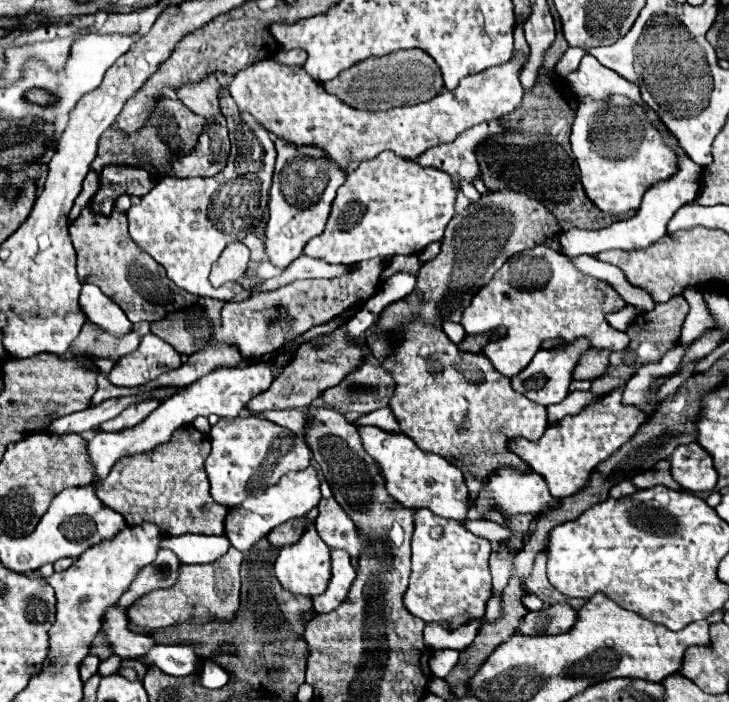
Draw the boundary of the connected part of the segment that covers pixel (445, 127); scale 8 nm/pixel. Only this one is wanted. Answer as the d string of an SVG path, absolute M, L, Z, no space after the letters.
M518 53L502 65L464 77L456 91L442 91L434 99L420 105L394 107L390 111L376 113L358 111L338 103L334 95L326 93L322 83L314 81L304 71L304 67L280 65L272 57L260 59L248 69L238 71L228 89L238 107L250 111L250 115L258 119L258 123L262 123L270 133L282 135L282 139L290 143L314 143L324 147L334 163L348 169L364 159L374 159L384 149L394 151L402 159L406 157L414 161L418 155L422 155L422 151L440 143L450 143L462 131L478 123L504 117L522 101L524 89L518 79L522 65L524 55Z

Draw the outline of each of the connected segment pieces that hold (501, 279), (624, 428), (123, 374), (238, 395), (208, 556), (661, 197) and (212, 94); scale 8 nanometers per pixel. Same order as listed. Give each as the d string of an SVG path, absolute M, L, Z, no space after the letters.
M540 245L510 257L494 279L474 295L472 303L462 313L460 323L466 333L491 332L498 325L508 329L502 339L484 347L482 353L490 359L496 371L510 379L532 361L546 339L574 341L586 335L592 339L594 349L626 349L628 335L614 331L604 321L604 315L622 307L624 299L610 283L578 271L566 255Z
M616 387L578 415L566 417L564 423L548 427L538 441L528 441L524 437L512 439L510 451L530 463L530 467L546 479L552 497L570 497L586 485L590 469L594 469L598 461L608 459L614 451L618 451L618 447L622 447L622 443L626 443L626 439L630 439L630 435L634 435L640 423L646 423L646 415L642 415L642 411L636 407L622 407L620 399L622 387Z
M148 333L142 337L136 351L114 363L108 381L116 387L140 387L180 365L182 361L178 351L160 337Z
M250 363L244 367L222 367L222 369L214 369L212 373L204 375L202 379L198 379L196 383L192 383L190 387L182 389L178 395L172 395L170 399L162 401L160 407L156 411L150 413L150 417L146 421L142 421L140 425L120 431L120 433L104 433L98 431L92 435L92 439L88 441L88 451L90 457L94 461L96 467L96 479L104 479L112 465L124 457L124 455L134 455L134 453L142 453L142 451L152 451L154 447L166 443L172 433L186 425L192 423L198 415L212 415L216 413L218 417L236 417L240 415L248 401L256 395L260 395L262 391L266 391L266 387L270 387L270 383L274 381L272 371L270 371L270 363Z
M178 535L178 537L166 537L162 541L162 547L172 549L182 563L210 563L224 555L224 551L230 547L228 539L224 535L208 537L208 535Z
M672 137L672 145L674 151L680 159L678 163L678 173L674 173L670 179L656 183L656 187L650 187L643 196L640 209L634 217L624 219L624 221L616 221L610 227L604 227L600 231L590 231L590 229L572 228L562 232L559 242L564 253L569 257L579 255L596 255L600 251L608 251L608 249L638 249L638 247L648 247L650 243L656 243L662 235L666 235L666 223L670 221L670 217L688 201L694 199L696 191L698 191L698 171L702 171L698 165L692 163L692 159L686 157L686 153L678 147L678 141Z
M210 73L198 83L186 83L176 91L176 97L194 113L202 115L204 119L218 119L222 117L220 107L218 107L218 79Z

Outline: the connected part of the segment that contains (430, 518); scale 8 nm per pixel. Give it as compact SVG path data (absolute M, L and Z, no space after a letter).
M418 509L414 519L412 573L404 605L422 621L438 623L446 629L456 629L470 619L480 619L486 609L486 599L492 595L488 569L490 541L468 533L464 521L442 519L430 509Z

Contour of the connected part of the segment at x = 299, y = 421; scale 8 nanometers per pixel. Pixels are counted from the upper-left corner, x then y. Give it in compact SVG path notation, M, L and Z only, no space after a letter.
M286 409L286 411L264 411L264 413L254 413L262 419L268 419L272 423L278 423L296 435L304 433L304 427L308 423L308 411L306 409Z

